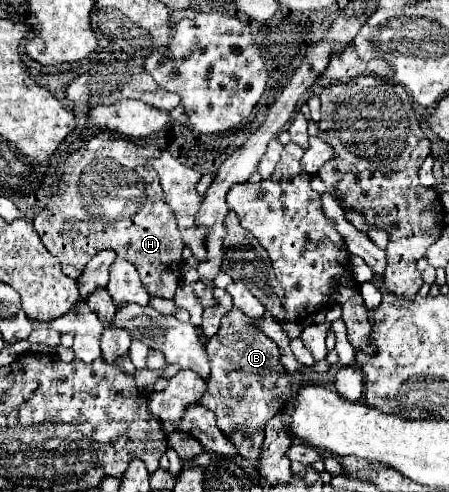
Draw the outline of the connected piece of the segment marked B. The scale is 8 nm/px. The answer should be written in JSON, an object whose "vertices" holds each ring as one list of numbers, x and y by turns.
{"vertices":[[233,308,221,318,221,328,209,338,205,350,209,354,211,376,201,404,215,412,217,426,235,444,237,452,257,464,257,452,265,436,265,424,291,396,287,370,279,362,279,348,253,324,253,320]]}

